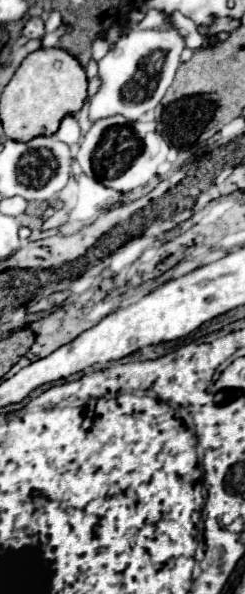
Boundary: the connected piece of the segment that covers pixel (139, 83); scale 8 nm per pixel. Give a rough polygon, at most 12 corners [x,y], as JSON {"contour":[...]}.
{"contour":[[177,29],[127,31],[99,61],[89,119],[151,111],[185,49]]}

